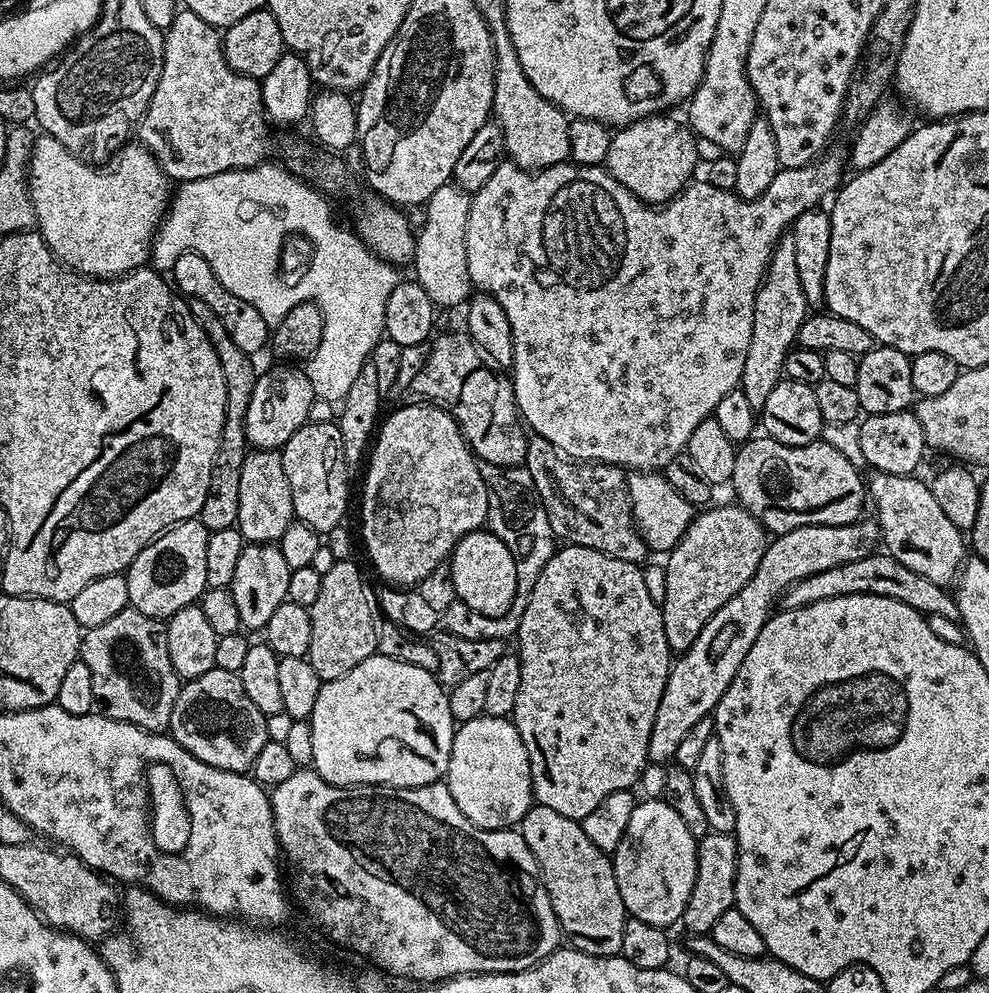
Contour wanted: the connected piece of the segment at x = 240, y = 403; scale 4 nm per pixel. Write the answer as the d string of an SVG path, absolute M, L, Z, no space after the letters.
M189 299L190 314L202 326L206 338L214 346L218 354L218 362L222 366L222 378L226 378L226 414L224 415L224 429L220 435L218 454L214 458L214 466L210 474L210 486L206 490L206 502L202 502L199 520L206 525L209 532L226 530L235 525L238 518L238 485L242 479L242 462L250 451L246 438L246 410L250 406L250 394L254 394L254 386L258 375L258 368L252 365L253 357L249 353L238 350L234 346L234 338L230 338L226 326L218 319L218 314L206 306L206 302Z

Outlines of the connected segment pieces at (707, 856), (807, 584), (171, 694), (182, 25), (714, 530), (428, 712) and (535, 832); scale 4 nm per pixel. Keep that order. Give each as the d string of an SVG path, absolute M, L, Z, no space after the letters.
M709 830L705 836L699 837L696 841L696 877L694 878L694 890L690 890L690 902L686 902L684 911L683 927L689 928L692 934L711 933L714 922L726 914L736 903L734 894L734 882L736 881L736 871L738 870L738 846L736 837L731 832L714 832Z
M877 550L866 558L858 558L858 562L846 562L824 570L822 574L810 574L810 578L802 578L789 586L782 597L784 608L801 608L814 602L826 602L826 598L842 598L846 594L874 594L882 598L894 598L898 602L906 602L906 606L914 606L923 616L941 616L951 620L959 620L959 606L955 595L947 587L938 582L930 582L930 578L922 578L922 574L914 574L914 570L902 566L893 556Z
M126 607L122 614L114 614L110 622L102 622L102 626L94 626L83 633L79 659L90 666L96 703L103 715L136 724L147 732L167 729L182 681L174 666L170 666L165 621L142 614L137 608Z
M177 11L174 22L164 32L162 74L144 117L140 119L139 143L152 153L172 182L211 178L214 174L239 168L255 168L269 159L268 151L272 148L272 136L268 133L270 121L264 113L260 90L261 81L238 74L228 65L224 57L224 41L217 29L202 22L198 14Z
M731 503L721 508L705 507L701 511L704 513L693 519L684 537L667 553L664 564L666 598L660 613L666 642L673 653L686 651L708 619L754 578L754 570L758 570L758 562L762 562L762 554L768 548L770 536L758 518L739 503Z
M382 655L358 662L350 674L329 680L318 690L310 717L314 734L311 767L334 786L355 788L362 784L383 784L385 788L417 788L435 784L448 771L452 753L454 721L448 692L433 673Z
M533 803L520 819L518 831L534 854L550 906L567 943L591 956L617 955L622 946L626 913L609 853L598 850L598 846L586 838L581 821L566 818L566 814L558 814L558 810L538 803Z

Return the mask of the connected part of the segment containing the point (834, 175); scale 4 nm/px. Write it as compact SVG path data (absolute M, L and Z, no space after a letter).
M835 146L829 147L827 151L811 160L806 166L801 168L781 168L778 174L774 174L774 182L770 182L770 186L766 186L766 194L762 194L753 200L744 200L741 196L736 195L731 188L719 188L708 183L707 179L700 178L695 182L689 183L687 188L680 191L679 196L675 196L673 200L669 200L667 204L659 206L649 206L644 200L639 200L626 186L622 186L622 182L615 180L608 172L607 167L597 166L595 164L573 164L565 162L563 164L555 164L549 168L539 170L529 170L527 168L519 168L517 164L511 162L502 162L494 170L494 174L490 174L490 182L486 182L486 186L482 186L471 197L472 205L470 206L469 217L466 225L466 262L469 266L469 278L471 283L475 285L479 291L486 292L498 302L498 306L502 306L502 310L506 310L506 318L510 318L510 330L514 338L514 354L512 355L512 367L510 369L510 379L512 389L516 395L516 406L522 417L523 423L535 435L541 436L546 442L550 442L563 455L577 462L591 462L594 464L611 464L619 466L624 470L662 470L673 458L681 455L687 449L690 442L690 434L694 434L698 424L703 420L709 419L715 413L718 402L722 402L722 398L726 398L726 394L730 394L730 390L739 388L740 379L742 378L742 366L746 366L746 350L750 350L750 334L754 326L754 298L756 291L760 289L760 281L764 278L764 270L768 267L772 252L776 248L776 243L780 241L780 237L785 235L791 229L792 224L799 216L806 214L811 208L817 207L821 202L820 199L829 192L835 193L839 189L842 181L845 179L846 171L844 172L844 164L846 168L846 152Z

